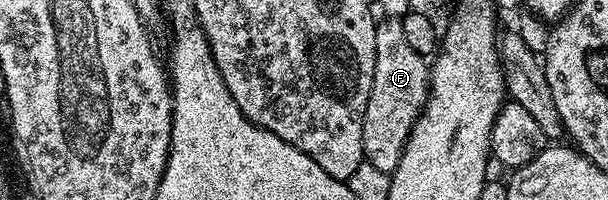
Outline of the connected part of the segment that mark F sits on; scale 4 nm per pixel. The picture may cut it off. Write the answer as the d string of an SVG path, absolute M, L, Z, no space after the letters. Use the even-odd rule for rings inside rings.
M382 18L375 26L374 33L374 77L370 88L369 103L366 104L365 119L362 121L362 147L366 164L377 167L377 171L395 172L397 163L403 154L403 147L415 126L415 120L427 103L430 89L430 68L426 58L417 55L413 47L406 42L402 20Z

